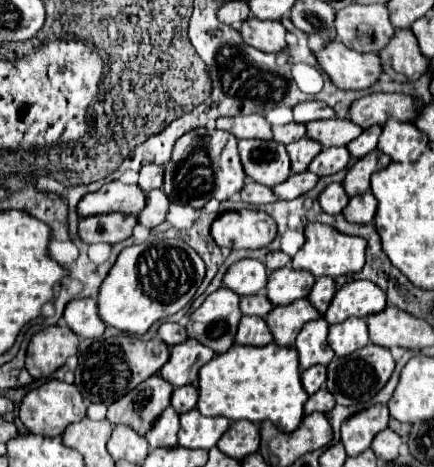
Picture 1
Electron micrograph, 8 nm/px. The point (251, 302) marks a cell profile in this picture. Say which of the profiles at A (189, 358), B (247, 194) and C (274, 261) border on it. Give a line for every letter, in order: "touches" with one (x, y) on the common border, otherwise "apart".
A: apart
B: apart
C: apart

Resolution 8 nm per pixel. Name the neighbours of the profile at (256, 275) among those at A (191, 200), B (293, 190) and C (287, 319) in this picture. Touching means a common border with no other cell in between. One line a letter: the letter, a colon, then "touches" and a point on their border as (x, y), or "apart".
A: apart
B: apart
C: apart

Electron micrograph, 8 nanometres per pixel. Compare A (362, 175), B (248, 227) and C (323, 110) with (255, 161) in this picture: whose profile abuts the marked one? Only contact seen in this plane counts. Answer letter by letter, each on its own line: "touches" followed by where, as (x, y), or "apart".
A: apart
B: apart
C: apart

